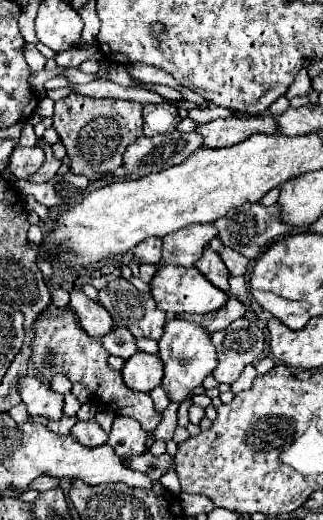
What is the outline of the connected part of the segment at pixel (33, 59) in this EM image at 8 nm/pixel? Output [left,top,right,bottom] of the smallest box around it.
[25,44,47,70]

